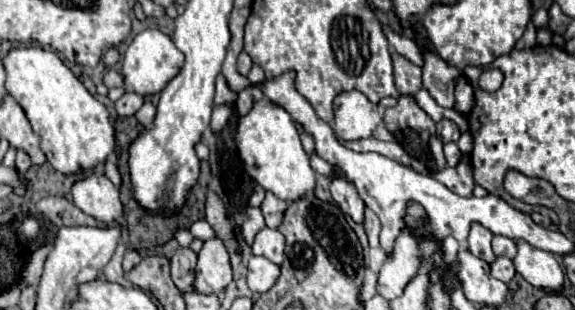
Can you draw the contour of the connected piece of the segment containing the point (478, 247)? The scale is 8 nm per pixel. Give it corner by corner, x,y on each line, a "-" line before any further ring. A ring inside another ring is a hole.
472,222
472,228
470,228
470,236
468,236
468,246
470,246
470,252
482,260
486,260
488,264
492,262
494,252
492,252
492,232
488,228
484,228
482,224
478,222

